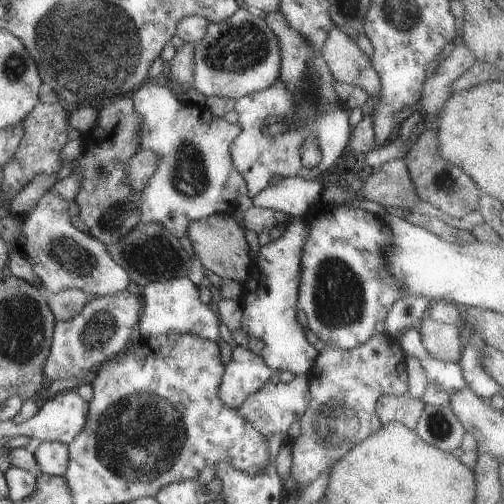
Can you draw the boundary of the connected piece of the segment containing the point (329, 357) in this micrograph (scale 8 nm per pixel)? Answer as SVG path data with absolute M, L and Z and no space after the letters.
M374 333L366 342L351 349L327 345L318 352L313 365L305 372L308 404L298 421L301 434L291 441L287 492L306 488L321 471L379 430L381 425L374 410L377 398L406 392L404 356L400 344L386 333Z

